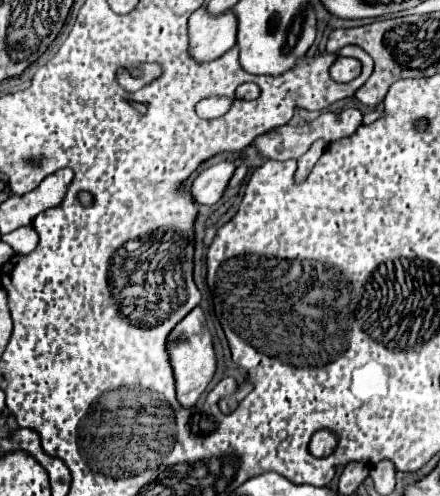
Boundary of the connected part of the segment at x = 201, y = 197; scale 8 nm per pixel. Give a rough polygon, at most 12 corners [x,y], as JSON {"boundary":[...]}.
{"boundary":[[218,162],[200,170],[190,188],[206,206],[224,196],[236,166]]}

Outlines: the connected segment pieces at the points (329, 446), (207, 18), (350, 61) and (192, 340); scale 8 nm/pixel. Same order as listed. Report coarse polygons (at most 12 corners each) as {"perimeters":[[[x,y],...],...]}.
{"perimeters":[[[318,430],[310,440],[310,454],[330,456],[338,446],[332,430]],[[200,6],[188,22],[190,54],[210,62],[236,44],[232,10]],[[337,58],[330,67],[331,78],[346,83],[361,72],[355,58]],[[196,306],[168,336],[176,396],[196,404],[216,372],[204,312]]]}

